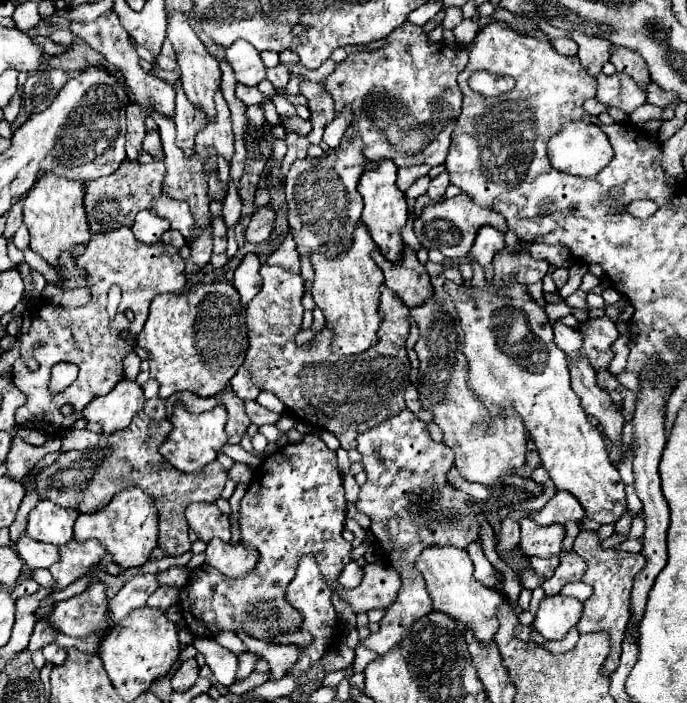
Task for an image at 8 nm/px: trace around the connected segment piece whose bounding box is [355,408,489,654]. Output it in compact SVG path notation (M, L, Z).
M407 408L361 434L357 438L357 452L363 456L367 482L361 486L355 506L371 518L371 532L379 542L381 558L385 558L403 580L395 604L385 608L385 616L379 622L381 630L359 642L371 652L385 654L411 632L411 624L417 618L433 610L425 580L415 568L417 556L429 546L467 548L471 542L479 542L481 522L473 508L481 508L483 518L489 514L485 512L485 502L449 484L447 474L453 468L451 448L431 440L425 422L417 420Z

